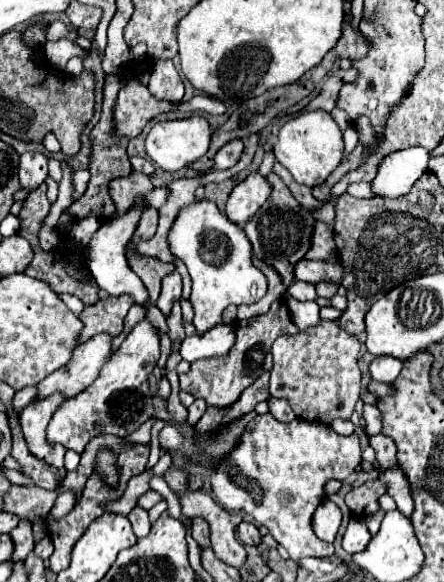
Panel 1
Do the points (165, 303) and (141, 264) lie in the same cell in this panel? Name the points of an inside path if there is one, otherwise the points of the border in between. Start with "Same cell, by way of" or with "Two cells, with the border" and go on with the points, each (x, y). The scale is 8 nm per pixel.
Two cells, with the border (155, 302), (160, 296), (164, 277), (175, 270)

